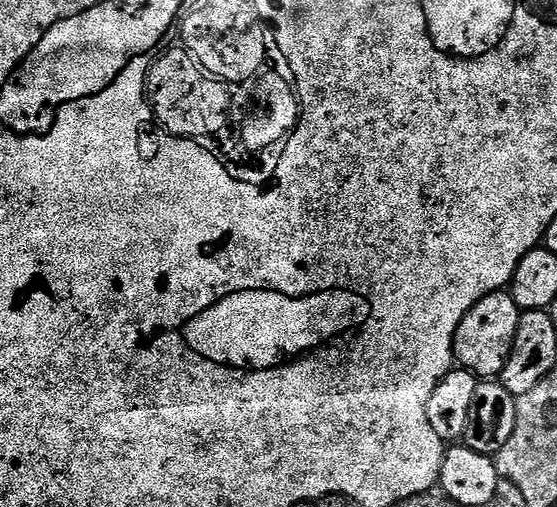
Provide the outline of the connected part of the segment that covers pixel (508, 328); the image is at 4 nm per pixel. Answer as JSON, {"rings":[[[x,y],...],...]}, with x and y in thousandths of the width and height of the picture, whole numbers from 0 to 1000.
{"rings":[[[898,576],[871,584],[828,631],[817,657],[817,714],[862,750],[894,748],[907,726],[907,710],[914,710],[914,694],[921,686],[921,663],[928,663],[928,639],[934,623],[932,602],[917,590],[916,578]]]}

